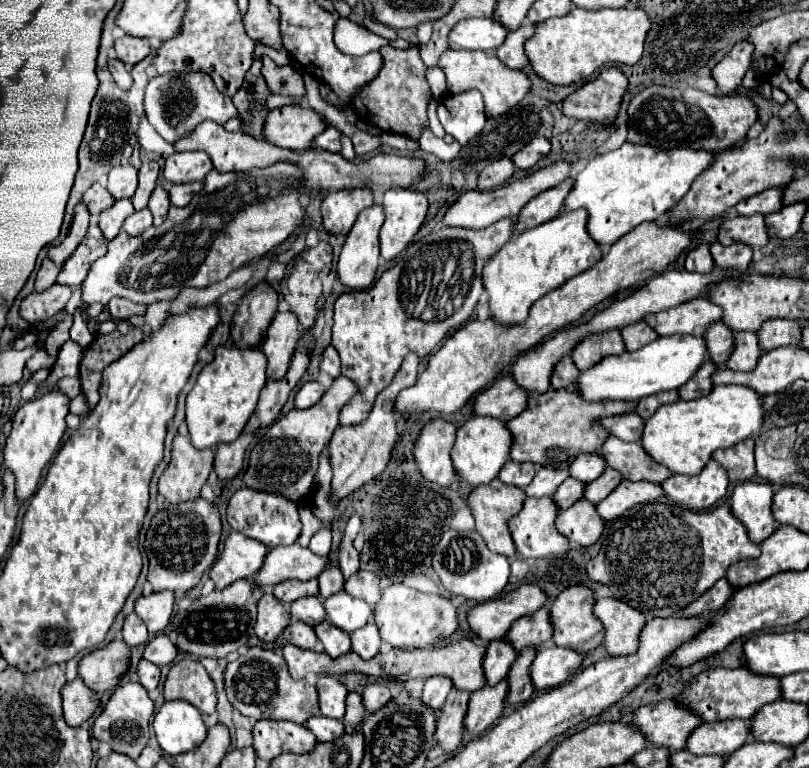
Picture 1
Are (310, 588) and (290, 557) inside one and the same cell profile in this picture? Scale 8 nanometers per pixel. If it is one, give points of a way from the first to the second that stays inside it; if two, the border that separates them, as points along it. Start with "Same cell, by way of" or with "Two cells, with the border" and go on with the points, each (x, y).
Two cells, with the border (270, 589), (272, 587), (275, 587), (277, 584), (283, 582), (283, 580), (295, 579), (300, 581), (309, 581), (313, 578), (317, 579)

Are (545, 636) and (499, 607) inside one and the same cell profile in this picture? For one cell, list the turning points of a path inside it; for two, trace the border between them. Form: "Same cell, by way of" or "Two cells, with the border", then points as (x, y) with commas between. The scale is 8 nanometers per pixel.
Two cells, with the border (505, 637), (511, 626), (519, 618), (534, 614), (539, 608), (549, 604)

